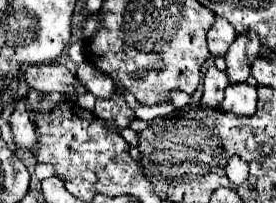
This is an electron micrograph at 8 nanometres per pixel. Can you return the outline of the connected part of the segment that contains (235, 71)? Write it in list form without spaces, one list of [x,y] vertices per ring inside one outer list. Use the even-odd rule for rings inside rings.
[[[245,33],[235,39],[235,43],[229,47],[225,55],[227,63],[227,77],[229,83],[245,83],[251,75],[251,63],[259,55],[259,39],[255,33]]]

